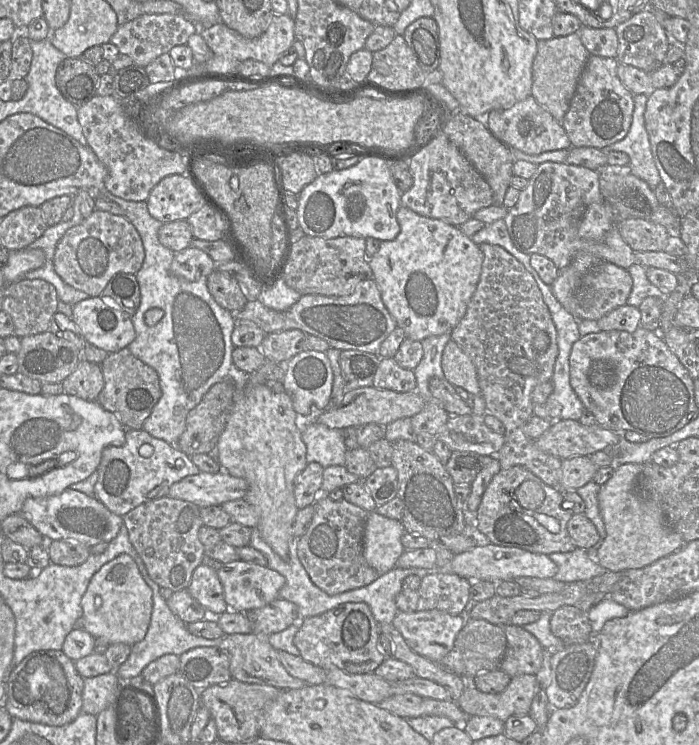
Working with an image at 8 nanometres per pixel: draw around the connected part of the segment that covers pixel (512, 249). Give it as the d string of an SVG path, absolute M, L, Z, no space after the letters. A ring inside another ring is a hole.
M499 219L493 223L485 225L484 228L475 233L470 239L472 239L472 241L478 246L482 243L501 246L521 262L533 277L539 276L530 263L530 255L521 252L513 244L504 219Z

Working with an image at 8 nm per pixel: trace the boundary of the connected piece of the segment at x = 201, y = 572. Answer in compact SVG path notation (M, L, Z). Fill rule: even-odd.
M203 563L193 571L187 590L211 617L218 617L229 609L217 571Z

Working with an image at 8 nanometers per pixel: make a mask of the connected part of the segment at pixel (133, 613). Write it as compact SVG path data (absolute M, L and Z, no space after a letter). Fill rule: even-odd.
M120 554L104 564L91 578L81 600L83 629L94 638L103 637L112 643L125 643L129 646L143 640L151 619L153 600L152 590L141 576L131 556Z

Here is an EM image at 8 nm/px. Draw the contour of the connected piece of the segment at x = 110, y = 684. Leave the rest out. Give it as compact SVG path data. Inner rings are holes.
M114 671L83 680L82 712L95 716L116 704L122 687L127 684Z

